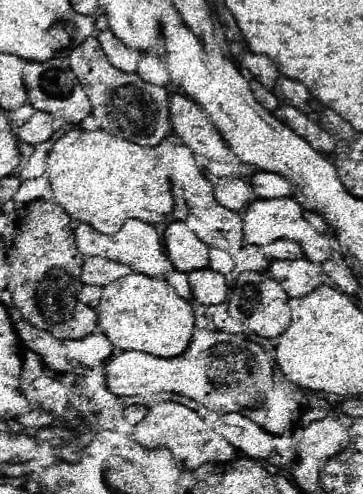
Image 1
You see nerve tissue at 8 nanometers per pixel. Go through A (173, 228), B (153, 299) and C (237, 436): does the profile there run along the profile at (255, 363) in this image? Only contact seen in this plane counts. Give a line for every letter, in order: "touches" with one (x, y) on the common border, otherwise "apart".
A: apart
B: touches (161, 356)
C: touches (247, 418)

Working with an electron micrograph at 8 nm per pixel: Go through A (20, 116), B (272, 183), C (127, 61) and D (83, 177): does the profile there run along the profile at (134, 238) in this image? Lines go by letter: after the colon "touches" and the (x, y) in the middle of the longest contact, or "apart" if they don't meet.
A: apart
B: apart
C: apart
D: touches (119, 229)

